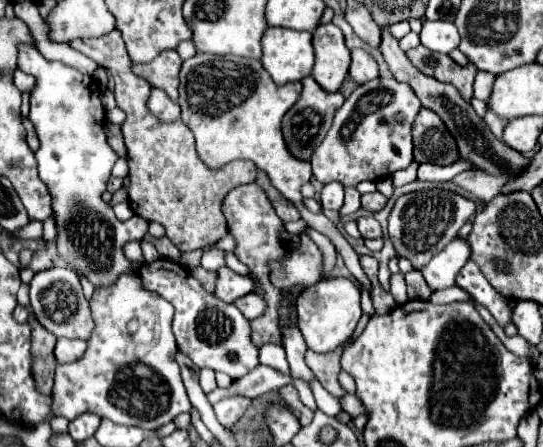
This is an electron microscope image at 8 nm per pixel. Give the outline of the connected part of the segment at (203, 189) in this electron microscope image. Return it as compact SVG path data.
M113 30L99 38L69 40L69 46L93 58L99 66L105 66L115 78L113 94L117 106L127 114L121 128L129 158L129 204L133 212L149 222L159 222L165 228L165 236L181 252L199 250L223 238L227 234L227 222L221 212L221 202L231 188L255 180L255 164L249 160L233 160L213 170L197 156L193 134L181 120L171 124L157 120L145 106L151 84L131 72L131 60L121 32Z

